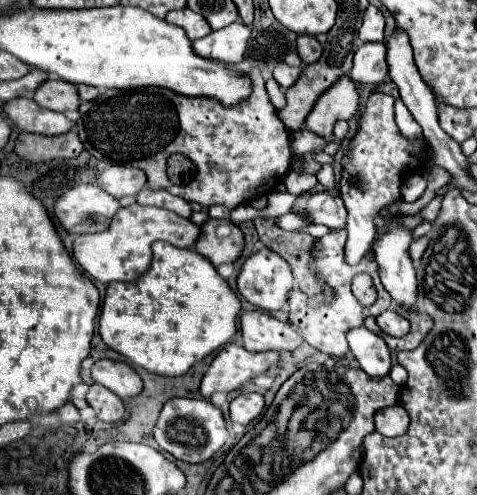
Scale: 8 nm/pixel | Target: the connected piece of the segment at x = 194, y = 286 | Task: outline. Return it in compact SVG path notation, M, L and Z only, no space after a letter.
M156 241L152 245L154 259L150 269L144 271L132 283L114 281L106 289L102 313L100 313L100 335L102 341L124 355L132 365L142 367L150 373L164 377L180 377L194 363L202 361L222 345L226 345L236 333L236 317L240 311L240 299L228 287L228 283L216 273L208 259L200 257L194 249L178 249L174 245L166 245L164 241Z

